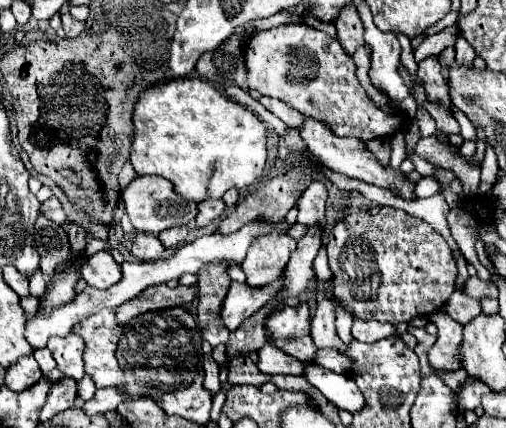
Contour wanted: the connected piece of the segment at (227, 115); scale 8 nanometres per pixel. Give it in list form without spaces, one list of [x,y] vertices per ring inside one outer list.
[[[198,77],[172,79],[162,87],[146,89],[134,105],[134,141],[130,163],[138,175],[160,175],[174,185],[174,191],[190,201],[222,199],[222,195],[232,189],[246,189],[256,183],[266,165],[266,127],[262,121],[244,105],[232,101],[214,89],[208,81]]]

